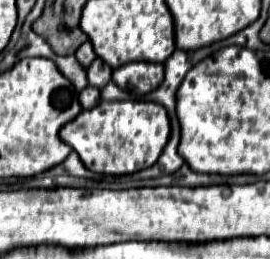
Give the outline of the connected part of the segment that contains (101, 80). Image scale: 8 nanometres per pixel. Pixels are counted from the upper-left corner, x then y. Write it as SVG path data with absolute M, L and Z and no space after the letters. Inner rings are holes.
M96 59L96 61L86 69L86 73L88 73L90 85L96 85L98 89L102 89L102 87L108 85L108 81L110 81L110 77L112 77L112 67L110 67L108 63Z

